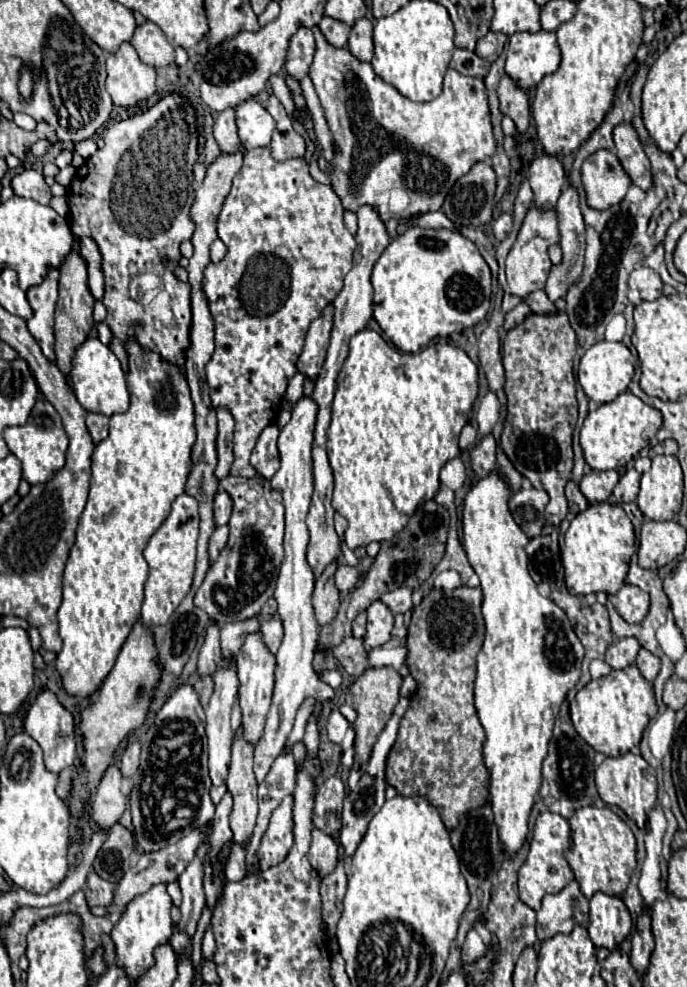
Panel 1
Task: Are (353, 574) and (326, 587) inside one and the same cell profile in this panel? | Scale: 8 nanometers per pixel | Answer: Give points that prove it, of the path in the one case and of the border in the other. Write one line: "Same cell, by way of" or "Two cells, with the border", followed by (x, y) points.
Two cells, with the border (341, 561), (337, 572), (337, 584), (340, 594), (342, 596)

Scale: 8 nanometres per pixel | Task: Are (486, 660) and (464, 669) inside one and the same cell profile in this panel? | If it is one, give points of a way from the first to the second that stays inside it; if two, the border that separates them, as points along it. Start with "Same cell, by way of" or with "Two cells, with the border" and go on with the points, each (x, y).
Two cells, with the border (480, 588), (483, 592), (482, 614), (486, 631), (484, 643), (476, 657), (474, 704), (486, 735), (483, 747)

